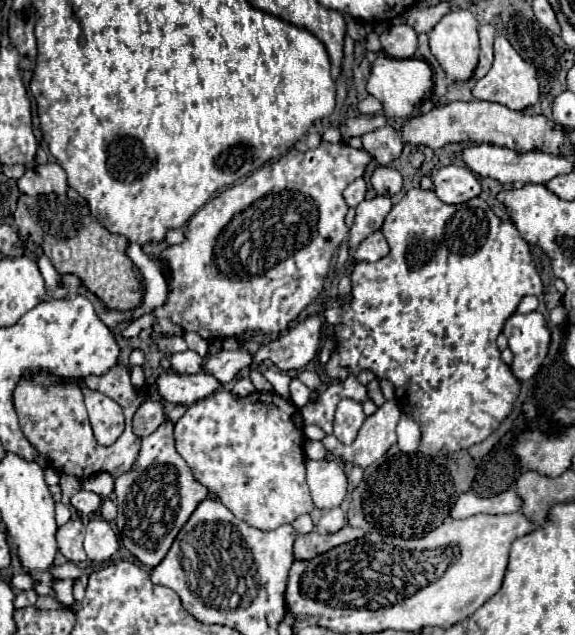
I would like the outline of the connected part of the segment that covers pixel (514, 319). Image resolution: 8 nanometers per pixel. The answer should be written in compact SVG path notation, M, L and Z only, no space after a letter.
M540 312L512 314L506 320L504 334L512 350L512 372L518 380L532 378L548 354L550 332Z

